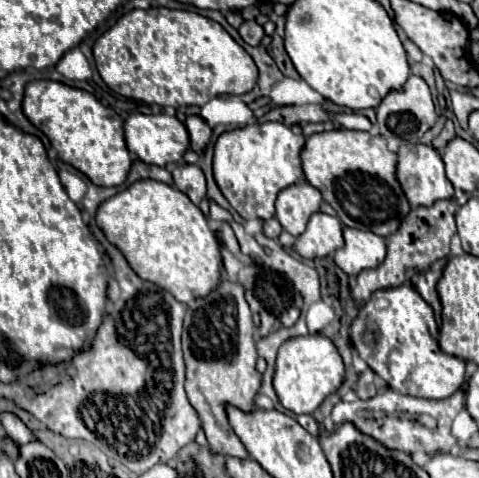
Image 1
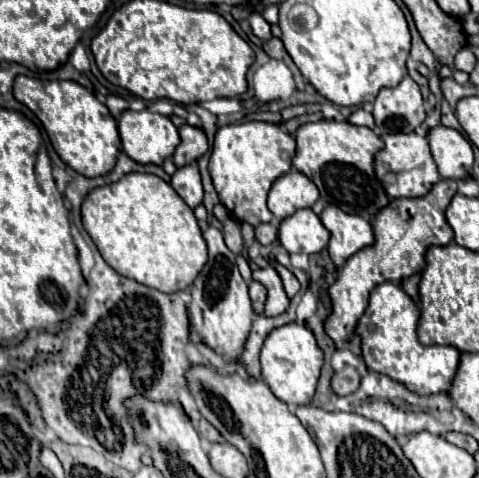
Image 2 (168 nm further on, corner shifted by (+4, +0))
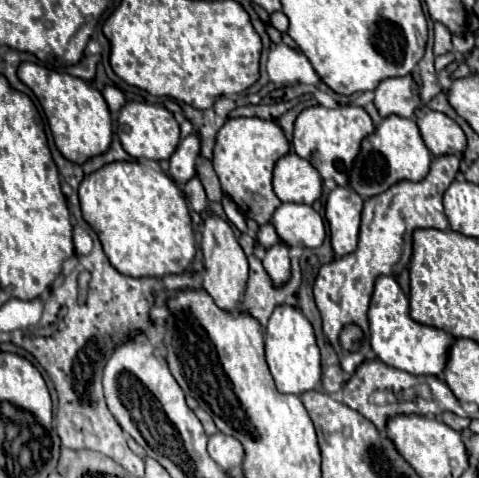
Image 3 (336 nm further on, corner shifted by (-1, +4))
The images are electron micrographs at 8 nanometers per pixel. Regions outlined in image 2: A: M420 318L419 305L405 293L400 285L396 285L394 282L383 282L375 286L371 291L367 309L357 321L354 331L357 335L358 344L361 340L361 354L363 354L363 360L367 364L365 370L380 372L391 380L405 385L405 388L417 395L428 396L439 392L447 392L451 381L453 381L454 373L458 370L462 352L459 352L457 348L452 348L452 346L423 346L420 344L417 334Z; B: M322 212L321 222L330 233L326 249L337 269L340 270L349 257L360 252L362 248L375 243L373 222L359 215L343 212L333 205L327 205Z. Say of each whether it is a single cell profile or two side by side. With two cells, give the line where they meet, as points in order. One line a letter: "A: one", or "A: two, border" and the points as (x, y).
A: one
B: one

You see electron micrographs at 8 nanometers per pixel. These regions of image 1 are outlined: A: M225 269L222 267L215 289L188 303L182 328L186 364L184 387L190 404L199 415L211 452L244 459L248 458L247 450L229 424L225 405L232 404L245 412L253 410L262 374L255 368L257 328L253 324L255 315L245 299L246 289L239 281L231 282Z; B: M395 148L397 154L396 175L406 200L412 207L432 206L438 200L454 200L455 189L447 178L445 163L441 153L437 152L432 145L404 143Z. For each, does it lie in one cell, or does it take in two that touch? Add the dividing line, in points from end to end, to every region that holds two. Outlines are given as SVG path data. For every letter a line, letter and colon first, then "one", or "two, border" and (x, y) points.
A: one
B: one

